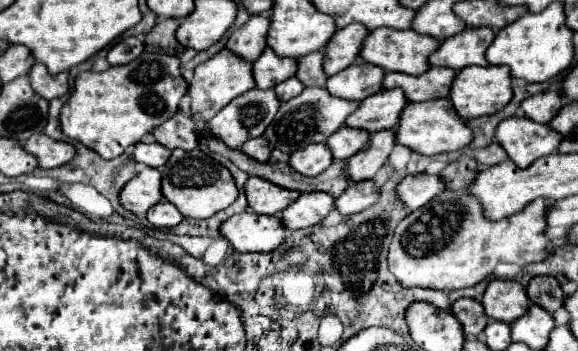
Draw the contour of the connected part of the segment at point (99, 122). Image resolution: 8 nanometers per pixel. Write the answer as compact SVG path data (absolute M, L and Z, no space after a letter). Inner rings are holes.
M143 51L137 59L109 67L107 71L83 71L77 75L73 93L59 113L65 137L83 143L103 159L115 159L133 147L153 127L177 113L179 99L187 93L187 83L179 73L175 55Z

